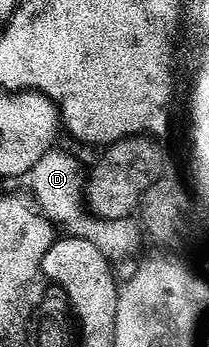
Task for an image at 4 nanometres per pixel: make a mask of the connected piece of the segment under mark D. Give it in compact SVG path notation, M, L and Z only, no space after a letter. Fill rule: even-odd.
M50 148L36 161L25 175L34 196L36 205L50 221L63 224L70 237L91 241L96 250L110 262L116 277L120 281L129 279L135 272L137 260L135 254L139 248L143 231L134 217L99 218L89 213L85 207L84 189L87 185L85 168L69 152Z

